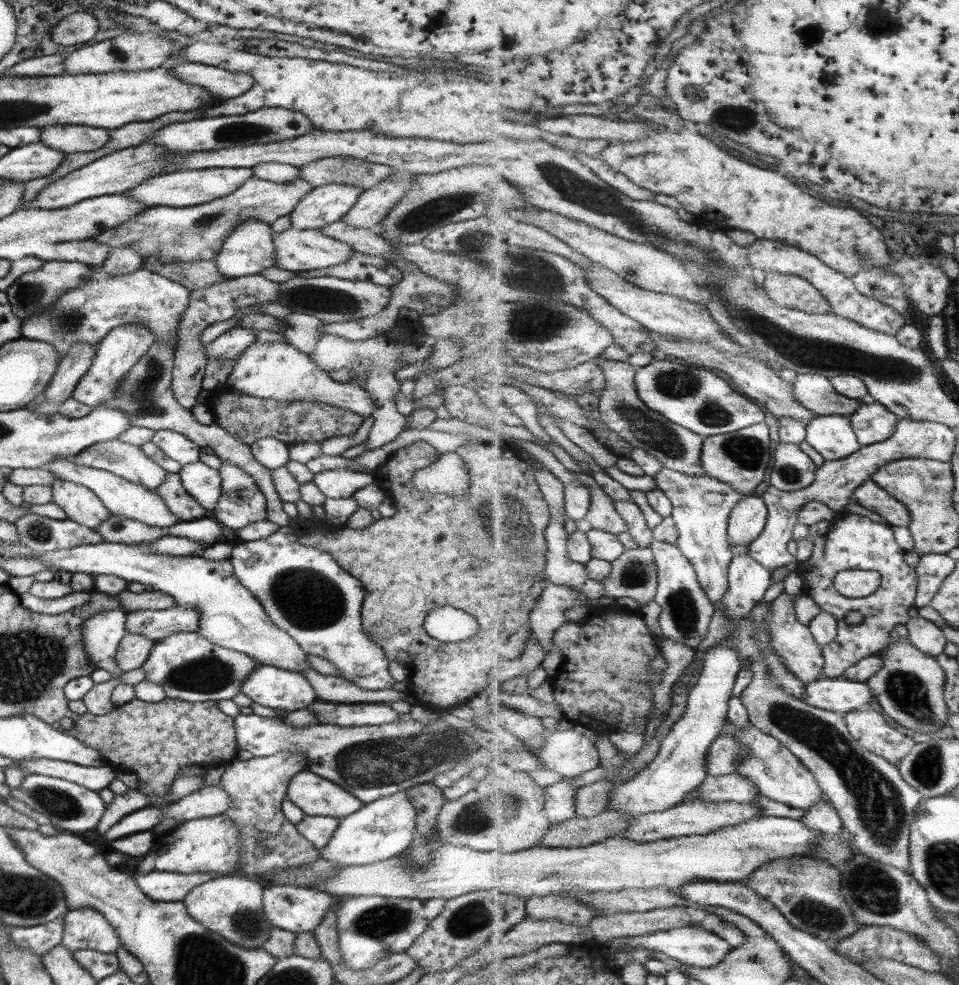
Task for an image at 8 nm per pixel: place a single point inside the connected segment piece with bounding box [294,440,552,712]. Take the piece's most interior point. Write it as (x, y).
(423, 557)

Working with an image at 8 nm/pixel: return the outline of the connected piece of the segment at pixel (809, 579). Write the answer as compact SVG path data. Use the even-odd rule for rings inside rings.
M840 513L838 520L831 523L825 534L826 553L818 565L811 564L805 571L799 569L799 576L805 581L805 593L824 610L838 620L837 638L823 646L826 660L824 677L844 676L845 670L859 660L882 652L890 645L892 631L897 624L906 625L910 620L909 610L916 603L918 594L918 574L906 561L906 550L900 546L894 533L894 526L881 524L857 514ZM842 570L876 570L882 576L882 585L872 596L847 598L837 591L835 577ZM851 610L860 612L863 620L860 625L849 625L845 614Z

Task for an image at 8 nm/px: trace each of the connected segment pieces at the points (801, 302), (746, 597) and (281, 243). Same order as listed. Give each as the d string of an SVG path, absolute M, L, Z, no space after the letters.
M772 270L765 276L764 288L769 298L781 307L809 314L831 313L831 303L802 276Z
M737 554L733 557L729 581L729 594L723 598L722 606L726 615L740 620L762 602L765 592L771 586L772 570L763 566L750 554Z
M288 228L283 232L275 231L272 235L272 243L275 251L276 267L297 274L342 264L342 262L350 259L350 253L352 252L352 248L347 243L339 242L321 234L319 229Z

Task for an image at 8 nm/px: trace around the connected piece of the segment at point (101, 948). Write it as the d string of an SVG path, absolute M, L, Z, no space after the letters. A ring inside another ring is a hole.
M91 907L69 909L63 916L63 932L60 945L69 952L94 950L103 954L115 954L120 942L107 920Z

